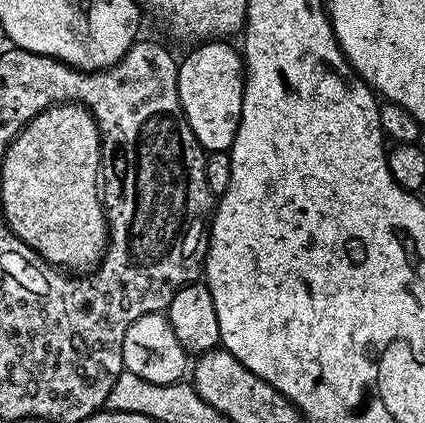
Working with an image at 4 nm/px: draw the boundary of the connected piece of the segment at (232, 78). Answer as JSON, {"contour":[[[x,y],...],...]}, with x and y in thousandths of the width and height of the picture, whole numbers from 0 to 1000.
{"contour":[[[478,99],[442,128],[433,142],[419,144],[421,154],[421,229],[431,267],[440,274],[445,298],[478,348],[480,362],[532,359],[541,352],[548,326],[558,317],[558,298],[567,288],[572,258],[572,184],[576,163],[572,135],[560,121],[541,113],[534,99]]]}

